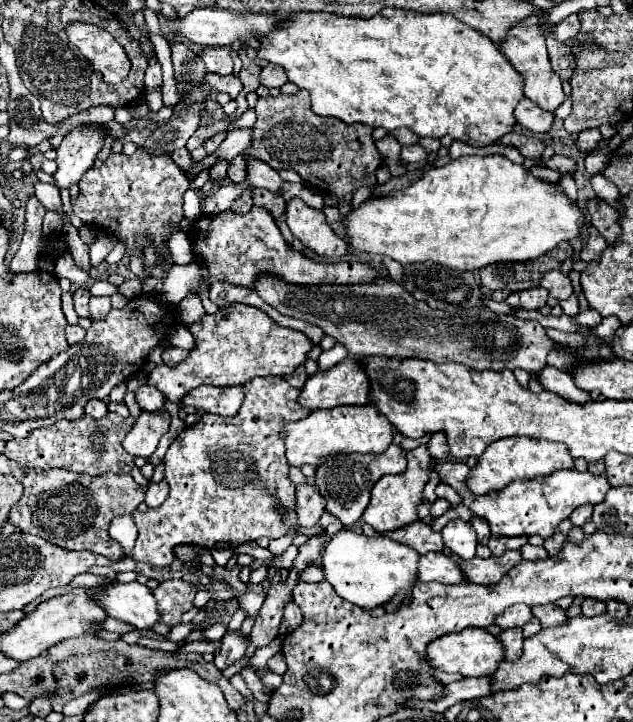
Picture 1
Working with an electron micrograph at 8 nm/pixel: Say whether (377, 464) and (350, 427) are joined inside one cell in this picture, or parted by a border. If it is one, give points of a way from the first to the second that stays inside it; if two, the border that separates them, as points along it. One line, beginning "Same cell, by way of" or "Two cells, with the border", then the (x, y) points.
Two cells, with the border (317, 468), (329, 456), (352, 453), (385, 453), (388, 447), (396, 442)

